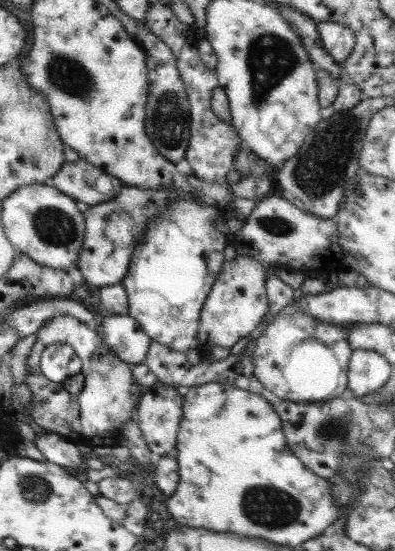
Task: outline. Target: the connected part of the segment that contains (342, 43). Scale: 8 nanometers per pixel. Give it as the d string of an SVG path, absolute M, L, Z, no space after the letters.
M329 20L318 21L317 30L321 37L322 47L337 64L344 63L355 46L354 32L342 24Z

